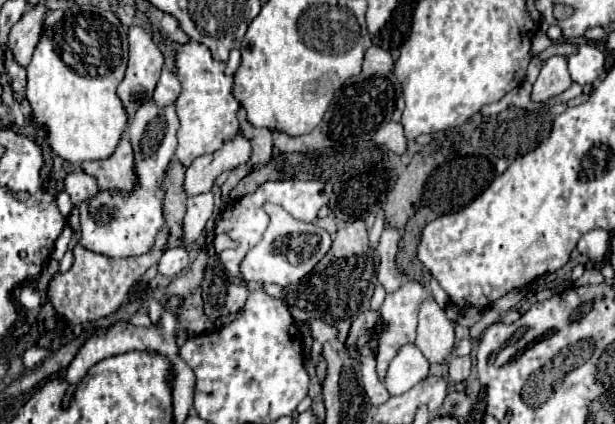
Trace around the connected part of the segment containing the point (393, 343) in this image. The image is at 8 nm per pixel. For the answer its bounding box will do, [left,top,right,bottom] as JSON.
[377,282,427,380]

